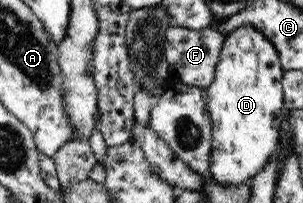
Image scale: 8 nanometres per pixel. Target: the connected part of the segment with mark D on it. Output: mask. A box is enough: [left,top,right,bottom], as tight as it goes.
[206,24,283,187]

